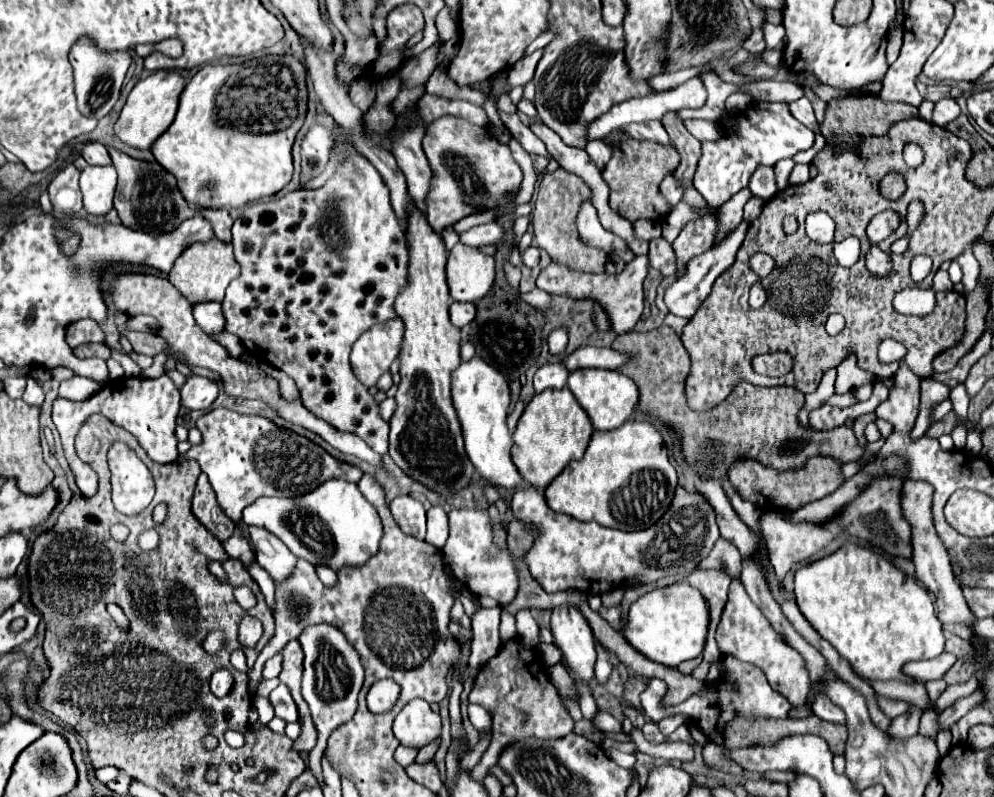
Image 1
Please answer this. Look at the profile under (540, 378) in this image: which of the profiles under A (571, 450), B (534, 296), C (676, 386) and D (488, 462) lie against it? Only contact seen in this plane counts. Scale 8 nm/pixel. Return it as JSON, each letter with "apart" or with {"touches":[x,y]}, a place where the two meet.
{"A":{"touches":[551,388]},"B":"apart","C":"apart","D":"apart"}

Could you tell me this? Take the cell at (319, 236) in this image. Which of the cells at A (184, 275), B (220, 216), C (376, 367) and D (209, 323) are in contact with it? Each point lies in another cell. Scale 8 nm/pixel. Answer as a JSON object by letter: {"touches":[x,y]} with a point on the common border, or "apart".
{"A":{"touches":[234,277]},"B":{"touches":[230,231]},"C":{"touches":[355,342]},"D":{"touches":[223,316]}}

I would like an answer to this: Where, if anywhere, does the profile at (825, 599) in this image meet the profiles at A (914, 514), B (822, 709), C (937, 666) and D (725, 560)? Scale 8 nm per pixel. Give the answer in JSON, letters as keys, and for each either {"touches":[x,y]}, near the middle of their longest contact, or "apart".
{"A":{"touches":[933,600]},"B":"apart","C":{"touches":[917,660]},"D":"apart"}

